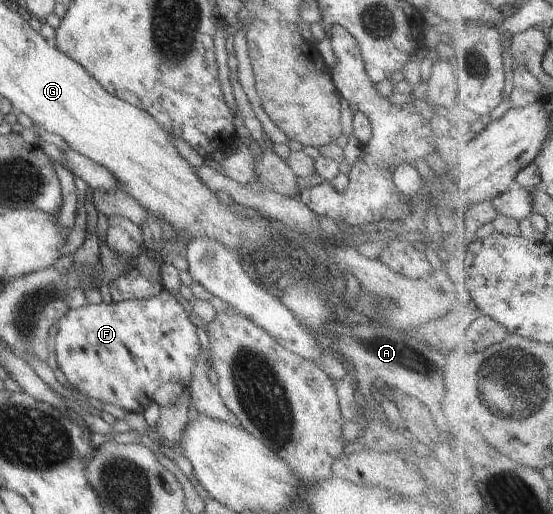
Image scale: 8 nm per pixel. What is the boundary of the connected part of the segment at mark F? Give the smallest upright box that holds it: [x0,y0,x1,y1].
[52,288,203,414]

